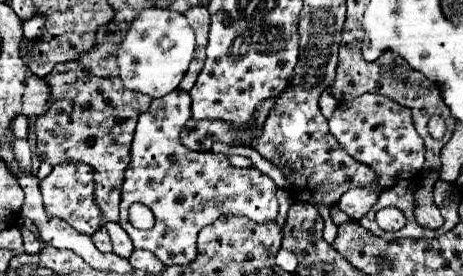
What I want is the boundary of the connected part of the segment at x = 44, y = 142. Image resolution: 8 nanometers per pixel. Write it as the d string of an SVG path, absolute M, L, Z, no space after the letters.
M63 63L55 67L47 77L49 85L49 109L37 117L37 155L49 165L61 165L69 161L81 161L93 167L95 203L107 221L119 219L119 201L125 169L131 161L131 141L137 125L137 117L147 111L151 97L127 91L119 77L99 79L91 77L79 67L79 63Z

